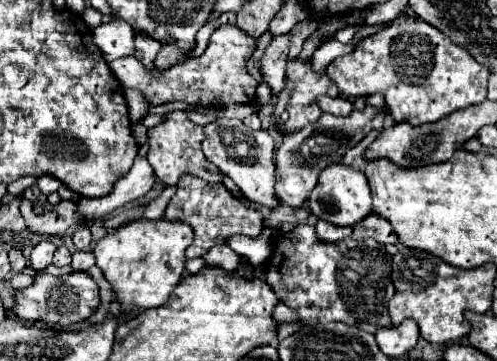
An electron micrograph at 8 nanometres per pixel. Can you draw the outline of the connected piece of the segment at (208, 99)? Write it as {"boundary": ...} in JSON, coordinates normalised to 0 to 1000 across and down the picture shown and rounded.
{"boundary":[[[445,69],[429,86],[421,125],[408,152],[388,158],[388,169],[372,169],[372,180],[356,180],[332,202],[304,202],[292,191],[272,158],[239,158],[219,175],[231,213],[243,224],[252,247],[284,252],[308,291],[368,280],[380,291],[425,291],[445,296],[461,285],[509,285],[517,219],[497,197],[497,163],[513,136],[513,108],[485,86],[477,69]]]}

